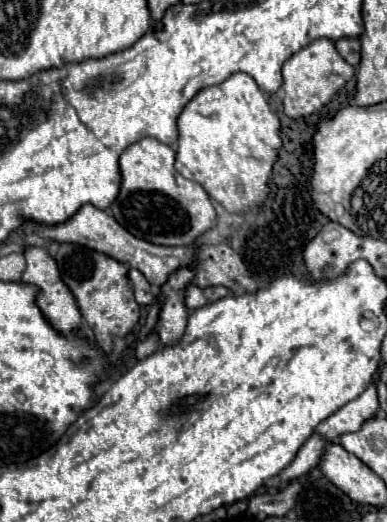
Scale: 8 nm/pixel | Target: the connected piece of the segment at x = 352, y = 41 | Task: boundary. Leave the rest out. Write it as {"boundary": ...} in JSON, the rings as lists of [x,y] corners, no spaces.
{"boundary":[[[344,37],[336,41],[336,49],[338,53],[352,65],[356,67],[360,61],[360,41],[356,37]]]}

